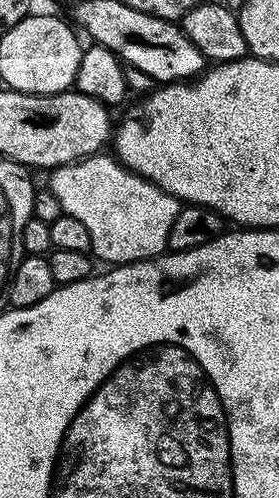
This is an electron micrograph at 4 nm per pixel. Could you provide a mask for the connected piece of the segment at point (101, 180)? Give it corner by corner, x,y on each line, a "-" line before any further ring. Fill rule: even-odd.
102,156
83,157
81,161
73,161
71,165
61,165
58,169
49,170
48,191
56,195
64,213
84,223
88,230
90,253
99,262
110,261
106,263
111,266
130,265
134,261
149,261
151,257
162,256
168,249
168,231
172,231
172,223
176,223
176,215
182,210
183,202
177,201
152,182
136,176
113,156

